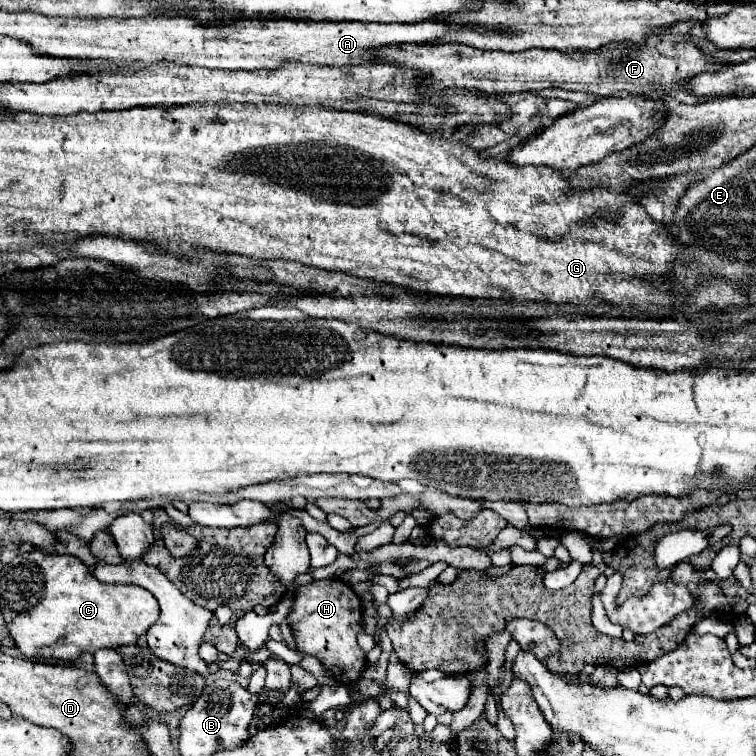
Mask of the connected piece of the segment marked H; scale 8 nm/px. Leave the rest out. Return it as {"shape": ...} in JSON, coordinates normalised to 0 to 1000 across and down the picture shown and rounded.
{"shape":[[[450,766],[415,769],[389,787],[389,800],[378,819],[394,864],[418,869],[447,903],[460,906],[476,898],[484,885],[484,866],[471,851],[471,840],[479,835],[479,795],[460,774]]]}

